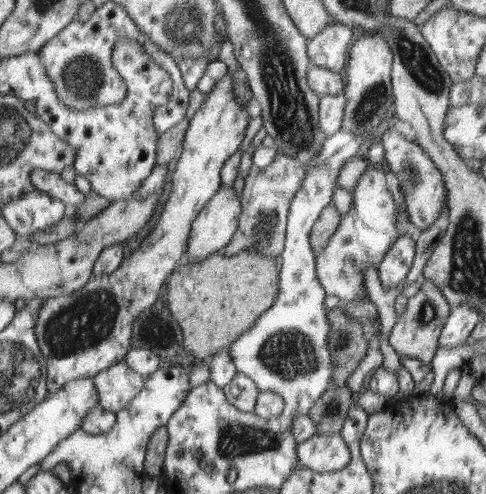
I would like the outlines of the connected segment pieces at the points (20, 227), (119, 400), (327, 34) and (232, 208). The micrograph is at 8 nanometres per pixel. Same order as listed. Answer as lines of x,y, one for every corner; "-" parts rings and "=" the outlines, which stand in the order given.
37,189
28,192
28,194
22,194
18,200
14,198
14,202
2,204
2,215
7,220
7,224
14,229
17,237
29,236
34,232
44,230
46,226
57,224
59,220
62,220
67,210
63,201
=
124,361
101,371
93,378
98,391
98,404
115,413
122,411
143,390
147,378
137,374
=
328,23
318,36
314,36
312,41
307,43
310,64
342,72
347,64
353,36
351,27
342,23
=
221,186
212,196
206,207
203,208
195,218
195,223
189,235
189,248
186,258
183,260
188,264
201,262
213,255
214,252
220,252
227,247
234,239
235,233
239,229
239,217
243,212
243,205
240,204
240,198
233,187

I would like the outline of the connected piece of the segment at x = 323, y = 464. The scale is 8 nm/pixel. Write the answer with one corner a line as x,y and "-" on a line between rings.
339,433
316,434
296,444
298,472
313,474
338,471
348,465
351,450

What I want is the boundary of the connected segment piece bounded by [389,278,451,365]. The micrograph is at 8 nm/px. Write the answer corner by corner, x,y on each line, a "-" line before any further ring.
423,278
421,285
420,291
407,301
406,311
397,316
396,324
389,336
389,344
393,346
397,354
415,358
424,365
430,365
436,351
439,350
439,337
446,326
451,306
434,282

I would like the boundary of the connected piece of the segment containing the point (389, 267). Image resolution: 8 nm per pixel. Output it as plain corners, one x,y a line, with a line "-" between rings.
403,235
388,252
383,262
376,268
380,283
386,290
395,288
406,279
416,256
416,242
408,235

